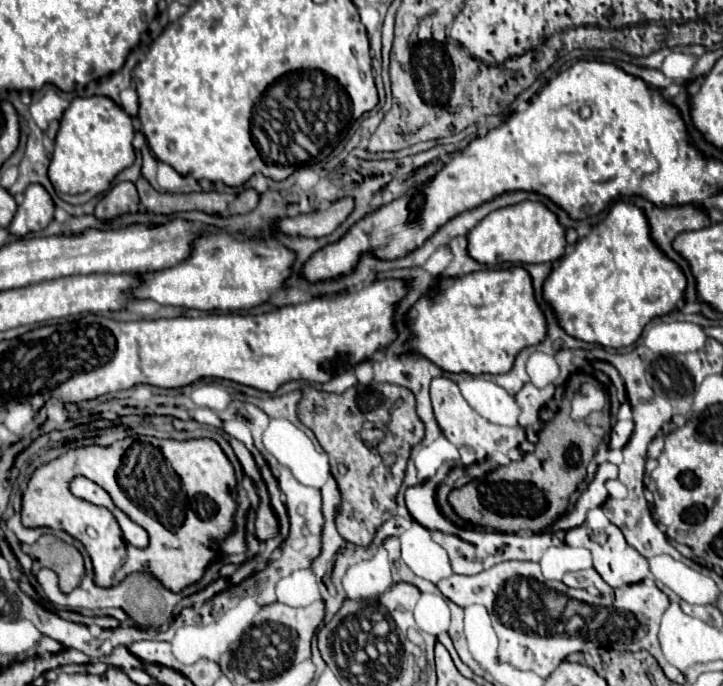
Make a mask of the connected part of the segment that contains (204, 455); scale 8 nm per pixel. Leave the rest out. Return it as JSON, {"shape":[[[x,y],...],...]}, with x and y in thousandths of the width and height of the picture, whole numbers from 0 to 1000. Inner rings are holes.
{"shape":[[[199,637],[199,643],[207,649],[205,675],[202,666],[188,666],[188,643],[180,640],[174,646],[160,643],[149,652],[94,655],[80,669],[55,678],[44,690],[30,724],[30,765],[86,771],[113,789],[127,812],[136,853],[155,856],[174,838],[196,832],[246,864],[279,841],[288,821],[302,809],[296,786],[313,783],[324,768],[324,681],[293,640],[243,643]],[[100,692],[116,692],[138,707],[160,739],[205,774],[205,797],[191,800],[172,789],[149,742],[102,724],[94,713]]]}

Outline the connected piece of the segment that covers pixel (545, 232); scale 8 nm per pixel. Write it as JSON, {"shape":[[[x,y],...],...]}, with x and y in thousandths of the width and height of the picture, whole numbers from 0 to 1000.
{"shape":[[[722,293],[697,305],[689,305],[669,316],[647,340],[647,369],[661,383],[689,386],[689,383],[758,383],[772,380],[783,363],[783,334],[772,325],[769,310],[763,310],[747,293]]]}

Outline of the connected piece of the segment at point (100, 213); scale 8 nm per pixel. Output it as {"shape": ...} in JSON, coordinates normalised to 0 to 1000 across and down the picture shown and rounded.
{"shape":[[[169,264],[158,270],[133,299],[130,313],[136,319],[155,319],[169,310],[188,310],[191,308],[191,281],[183,264]]]}

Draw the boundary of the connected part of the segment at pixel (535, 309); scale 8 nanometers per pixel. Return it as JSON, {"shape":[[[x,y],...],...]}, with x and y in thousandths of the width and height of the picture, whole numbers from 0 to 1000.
{"shape":[[[725,389],[705,392],[672,392],[633,404],[625,418],[611,424],[606,433],[584,433],[564,459],[570,477],[570,512],[592,520],[598,529],[622,544],[703,544],[711,532],[714,517],[733,503],[744,503],[755,494],[758,471],[750,450],[741,442],[736,404]]]}

